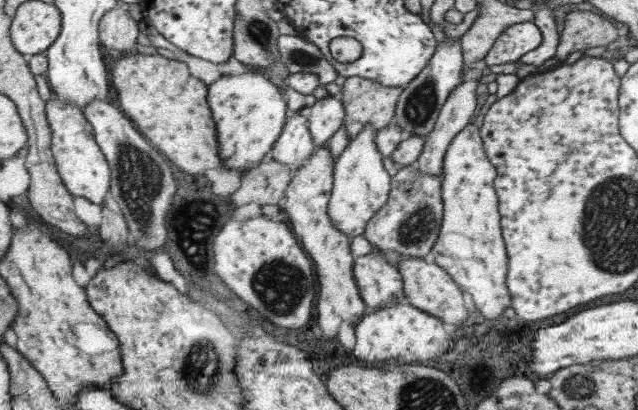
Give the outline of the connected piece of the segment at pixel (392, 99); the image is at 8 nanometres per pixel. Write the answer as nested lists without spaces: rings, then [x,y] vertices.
[[[348,76],[338,94],[344,106],[343,126],[348,140],[354,138],[364,124],[380,130],[391,123],[402,87],[389,88],[368,78]]]

